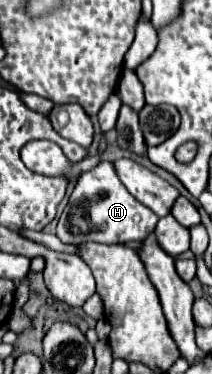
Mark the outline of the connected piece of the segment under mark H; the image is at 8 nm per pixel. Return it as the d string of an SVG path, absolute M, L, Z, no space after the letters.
M100 161L92 171L82 173L74 185L74 191L60 215L56 235L64 243L126 243L144 241L148 233L154 233L158 217L140 201L136 201L124 183L116 177L112 161Z

